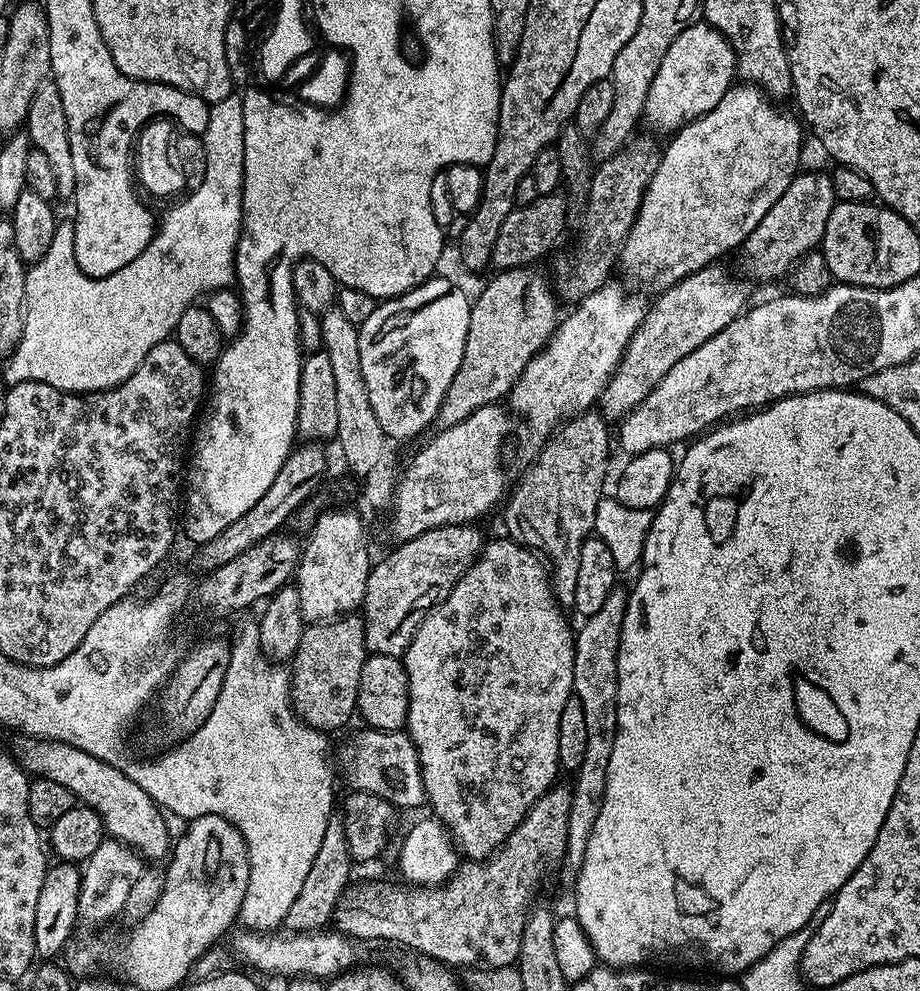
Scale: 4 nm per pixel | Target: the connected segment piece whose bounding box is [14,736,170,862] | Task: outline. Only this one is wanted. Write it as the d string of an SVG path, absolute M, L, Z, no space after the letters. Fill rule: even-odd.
M35 736L20 738L16 748L14 747L14 752L25 772L41 780L59 782L60 785L66 786L66 790L73 792L81 805L96 811L104 823L105 833L111 839L121 840L129 847L135 848L148 862L160 859L163 861L169 855L170 840L168 844L168 824L164 821L166 819L165 813L160 805L152 801L150 794L146 794L146 790L142 790L142 786L138 786L138 782L130 779L120 768L115 768L98 758L94 758L94 754L86 754L86 750L78 750L74 746L63 744L57 740L38 740Z

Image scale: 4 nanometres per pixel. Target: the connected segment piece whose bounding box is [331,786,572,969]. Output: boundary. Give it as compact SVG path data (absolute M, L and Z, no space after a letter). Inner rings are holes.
M560 787L549 788L487 860L461 863L442 884L395 888L392 884L353 883L341 893L332 912L335 931L356 942L393 940L421 952L421 957L429 961L453 969L515 965L520 958L522 926L533 903L536 879L543 868L559 869L564 859L572 789Z

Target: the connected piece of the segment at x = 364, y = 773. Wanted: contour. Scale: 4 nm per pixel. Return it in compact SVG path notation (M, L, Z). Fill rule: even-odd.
M363 730L340 752L340 768L348 779L348 788L357 792L378 794L397 810L416 808L425 803L424 783L418 762L418 750L407 731L380 732Z

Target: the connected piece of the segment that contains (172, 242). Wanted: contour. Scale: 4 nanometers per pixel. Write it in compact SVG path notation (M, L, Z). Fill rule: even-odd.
M233 94L222 98L222 102L211 105L210 122L206 122L206 130L202 134L202 139L206 154L206 174L202 178L202 186L198 186L196 192L187 193L179 202L173 203L176 205L165 214L164 220L162 216L158 224L158 231L148 243L146 250L142 250L142 254L138 254L138 258L134 258L134 262L122 266L122 270L97 280L93 276L87 276L78 266L74 256L74 230L71 223L57 223L54 242L50 242L50 250L46 250L44 257L37 264L31 265L24 273L24 333L18 346L12 351L12 355L7 357L5 363L8 365L4 368L4 376L8 379L9 385L18 382L46 382L63 392L79 392L81 394L105 392L107 388L116 388L122 382L126 382L126 378L130 378L130 374L134 374L134 370L138 370L138 366L142 366L146 354L150 354L150 350L154 350L154 346L158 346L175 333L178 318L182 318L184 311L199 301L196 299L200 295L201 299L205 294L214 292L217 288L227 288L235 281L236 247L240 241L240 223L242 222L242 186L244 185L244 151L246 150L246 125L242 122L242 95Z

